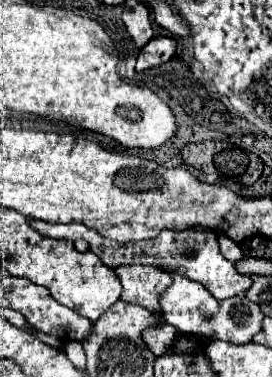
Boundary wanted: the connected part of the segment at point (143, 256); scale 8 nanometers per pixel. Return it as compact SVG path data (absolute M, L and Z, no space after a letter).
M28 217L28 223L36 227L42 235L50 235L56 239L86 239L90 243L90 251L96 253L104 265L108 267L120 267L120 265L132 265L132 263L148 263L154 267L172 267L176 273L202 283L216 299L228 299L234 295L244 295L248 287L252 285L252 279L246 275L240 275L228 259L222 257L218 247L218 237L214 231L162 231L158 237L148 241L132 241L132 243L118 243L110 241L102 235L98 235L94 229L84 227L82 223L68 223L68 225L52 225L38 219Z

